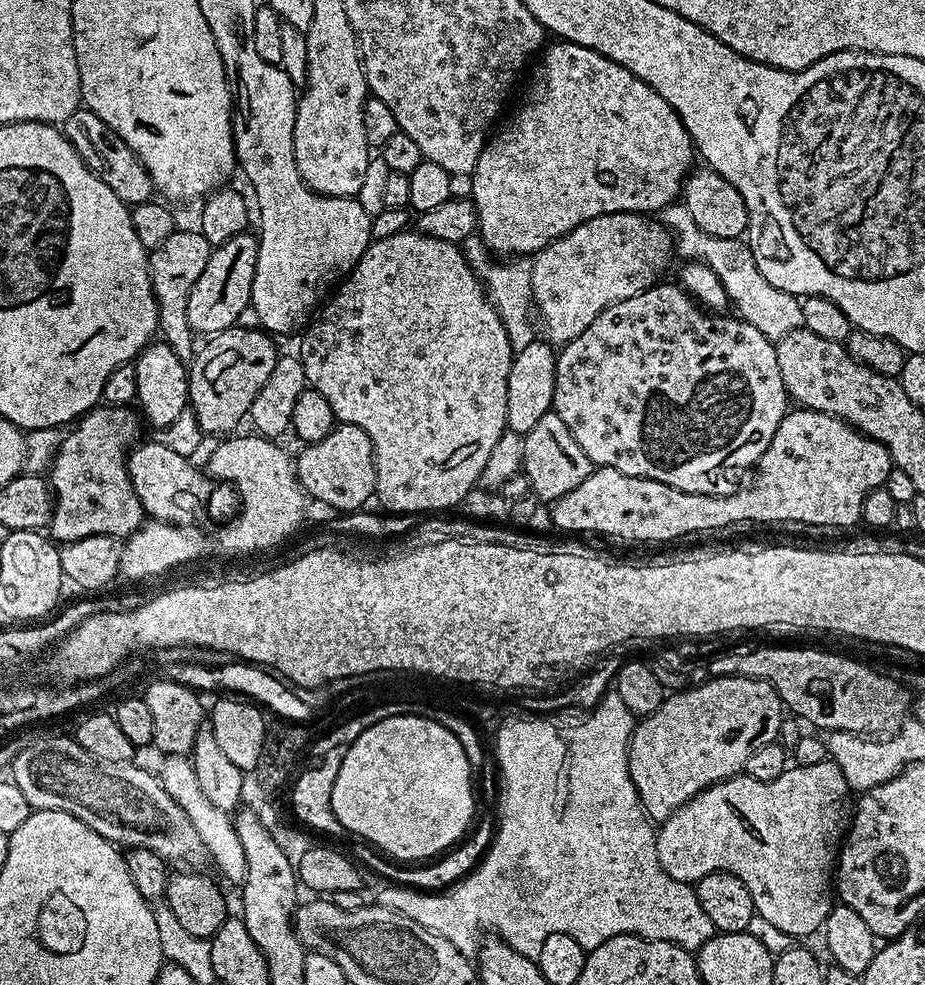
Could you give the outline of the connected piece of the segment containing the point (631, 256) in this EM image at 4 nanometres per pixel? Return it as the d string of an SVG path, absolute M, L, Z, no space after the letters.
M607 212L598 218L590 218L586 222L582 222L574 230L567 232L565 236L559 236L557 240L553 240L547 244L546 247L541 248L535 259L531 261L532 295L534 297L535 307L540 307L540 316L544 319L545 326L548 327L549 337L547 336L547 339L551 341L553 345L563 346L567 344L569 340L573 340L578 334L582 334L586 331L610 306L614 306L623 300L634 298L638 294L642 294L648 288L655 288L658 281L663 277L660 275L663 274L664 267L672 260L672 248L674 252L673 233L669 231L659 219L649 219L647 215L639 212Z

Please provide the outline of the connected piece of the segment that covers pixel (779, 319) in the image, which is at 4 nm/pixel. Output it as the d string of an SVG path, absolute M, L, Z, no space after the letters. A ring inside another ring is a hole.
M673 202L668 205L672 212L666 208L667 220L676 224L672 232L677 228L684 228L684 235L678 238L678 248L695 258L699 263L707 264L708 269L720 280L720 286L724 289L724 295L737 308L739 319L746 321L750 326L762 330L765 334L783 334L791 332L802 321L801 301L792 296L786 290L778 290L762 278L762 270L754 262L752 252L743 239L723 240L707 236L702 230L698 230L696 223L690 218L690 214L684 209L683 203ZM740 311L740 312L739 312Z

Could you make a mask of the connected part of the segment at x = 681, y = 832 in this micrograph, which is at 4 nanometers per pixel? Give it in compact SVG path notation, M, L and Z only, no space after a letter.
M830 758L814 766L789 767L778 779L772 780L769 784L758 782L754 777L747 774L737 774L729 779L721 780L719 784L712 784L708 788L702 789L687 804L682 805L681 808L671 813L665 819L668 821L664 825L659 825L656 834L658 862L662 866L662 870L666 870L666 874L670 874L675 880L683 880L685 882L701 880L702 877L711 872L733 872L750 890L752 901L756 907L756 914L766 918L766 921L776 926L778 930L784 931L788 938L808 936L811 932L819 933L824 927L828 911L834 907L834 892L832 889L834 884L834 850L839 849L842 843L842 829L850 816L848 795L850 795L850 789L846 778L839 766Z

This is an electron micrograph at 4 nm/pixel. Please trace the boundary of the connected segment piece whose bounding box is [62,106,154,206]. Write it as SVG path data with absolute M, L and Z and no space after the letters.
M83 106L77 107L76 112L64 120L62 131L70 146L74 146L78 158L82 158L84 165L99 180L106 182L110 190L114 190L114 194L123 204L135 206L153 199L154 189L150 174L142 166L134 150L130 150L130 146L126 146L126 142L122 142L122 138L118 138L118 134L114 134L114 130L110 130L110 126L102 122L102 118L98 118L98 114Z

